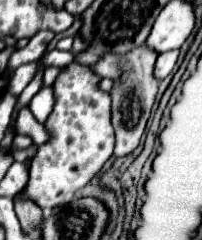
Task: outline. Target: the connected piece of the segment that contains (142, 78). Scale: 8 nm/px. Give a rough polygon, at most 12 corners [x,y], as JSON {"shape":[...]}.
{"shape":[[146,44],[90,68],[112,78],[114,156],[138,144],[158,92]]}

